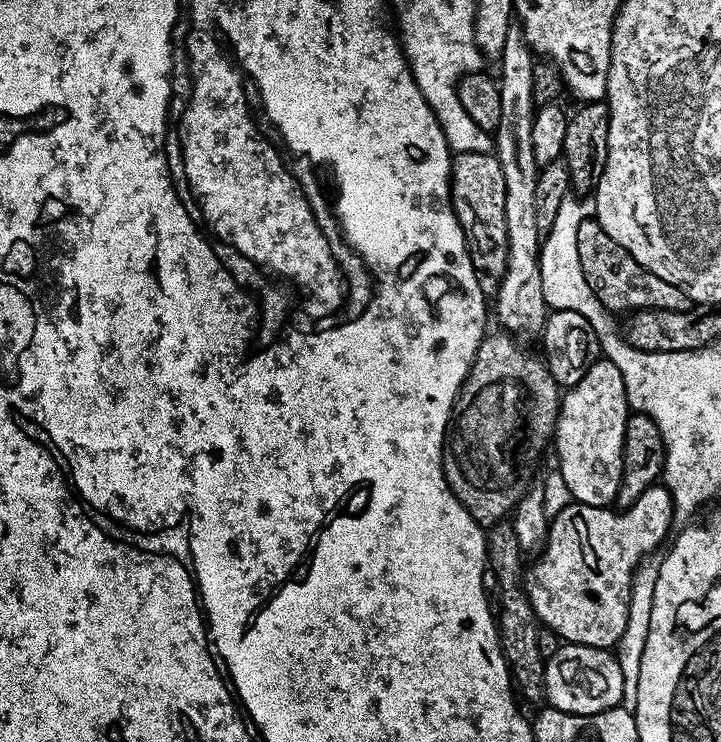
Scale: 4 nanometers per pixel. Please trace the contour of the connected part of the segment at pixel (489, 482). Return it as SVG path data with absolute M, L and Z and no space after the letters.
M496 330L496 333L485 335L484 340L478 346L478 350L472 359L470 370L466 374L466 378L462 382L462 386L456 395L456 401L452 407L452 417L448 420L448 431L444 433L444 477L448 483L448 489L458 498L458 502L462 502L462 506L466 506L468 513L477 520L481 526L491 526L505 519L516 507L516 504L524 496L524 491L528 487L530 481L529 474L523 472L520 467L527 462L528 456L528 431L532 431L532 448L536 452L540 452L544 448L544 443L553 439L556 430L556 419L560 413L560 397L562 389L560 385L554 382L554 378L550 374L550 370L544 364L543 359L527 356L522 349L519 348L517 337L503 331Z

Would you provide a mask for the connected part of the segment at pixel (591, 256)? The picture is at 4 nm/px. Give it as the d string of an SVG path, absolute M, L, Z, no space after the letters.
M585 218L578 226L578 259L582 262L582 274L590 282L590 290L602 302L609 313L624 314L638 308L657 308L658 310L686 310L692 307L692 300L678 286L662 282L658 274L650 274L630 253L622 250L595 218Z

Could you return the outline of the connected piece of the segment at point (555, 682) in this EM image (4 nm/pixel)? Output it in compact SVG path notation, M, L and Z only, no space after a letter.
M565 643L558 654L547 657L544 694L551 707L563 712L575 716L598 714L621 703L622 670L611 651Z

